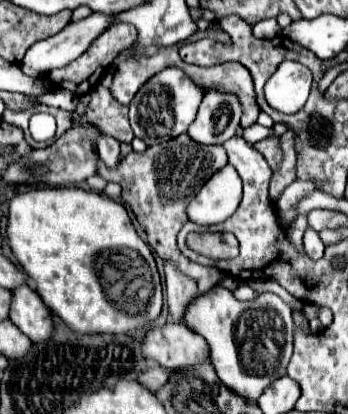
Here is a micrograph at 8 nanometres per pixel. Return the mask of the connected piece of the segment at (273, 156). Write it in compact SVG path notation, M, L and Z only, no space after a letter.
M273 137L273 139L269 139L269 141L267 139L265 143L254 144L254 148L259 150L259 152L265 156L267 163L269 164L270 168L273 168L273 170L277 170L279 160L281 160L281 149L278 140L278 137Z

